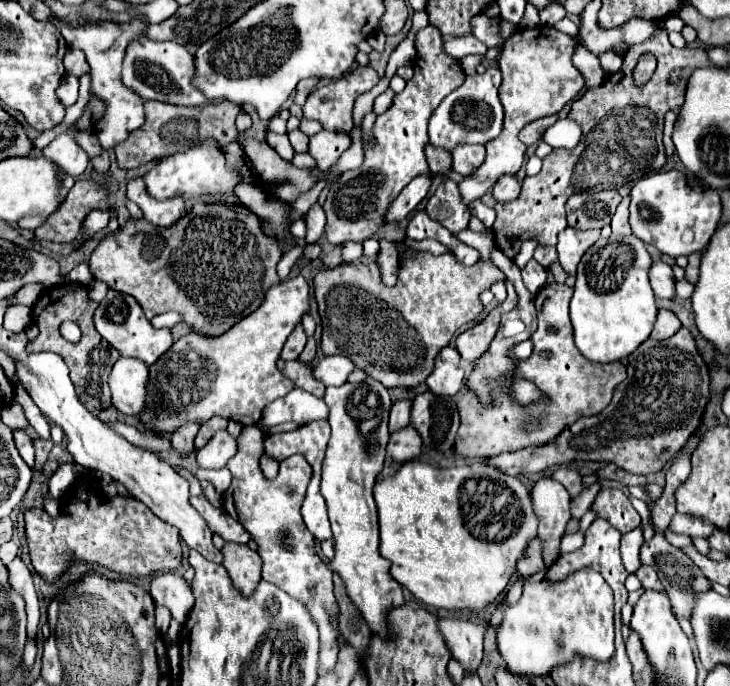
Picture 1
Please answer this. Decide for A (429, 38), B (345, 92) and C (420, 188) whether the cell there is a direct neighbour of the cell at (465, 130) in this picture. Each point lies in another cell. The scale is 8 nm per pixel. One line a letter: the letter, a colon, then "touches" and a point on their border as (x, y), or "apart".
A: touches (438, 105)
B: apart
C: apart

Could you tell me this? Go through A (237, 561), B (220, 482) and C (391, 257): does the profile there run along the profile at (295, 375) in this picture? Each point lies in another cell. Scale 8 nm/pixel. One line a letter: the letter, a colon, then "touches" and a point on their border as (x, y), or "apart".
A: apart
B: apart
C: apart

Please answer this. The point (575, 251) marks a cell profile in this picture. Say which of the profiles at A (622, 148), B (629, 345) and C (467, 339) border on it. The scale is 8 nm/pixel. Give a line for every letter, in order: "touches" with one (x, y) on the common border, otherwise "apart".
A: touches (557, 235)
B: touches (583, 255)
C: apart

